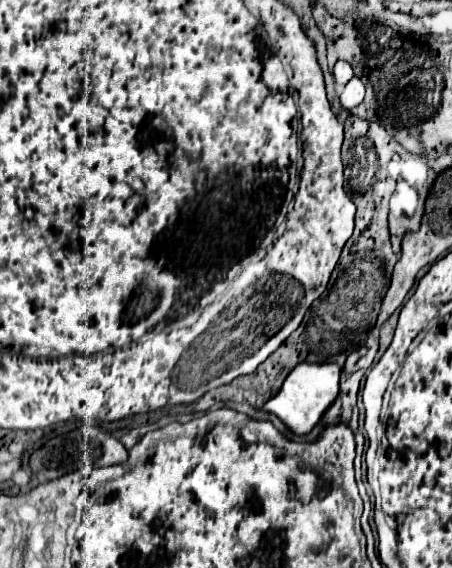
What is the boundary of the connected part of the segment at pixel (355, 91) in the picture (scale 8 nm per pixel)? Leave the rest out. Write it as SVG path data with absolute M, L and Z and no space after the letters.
M354 78L348 82L348 86L344 86L342 94L340 94L340 102L342 102L342 108L344 110L352 110L356 108L360 102L364 100L364 84L360 78Z

